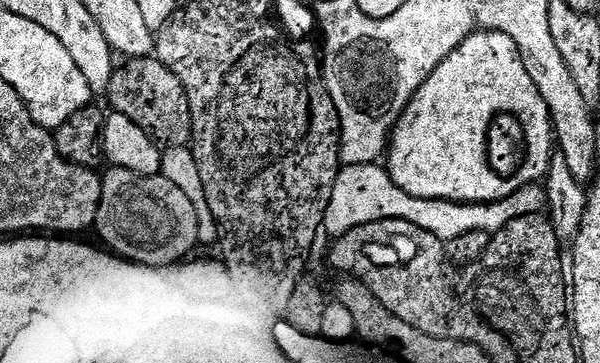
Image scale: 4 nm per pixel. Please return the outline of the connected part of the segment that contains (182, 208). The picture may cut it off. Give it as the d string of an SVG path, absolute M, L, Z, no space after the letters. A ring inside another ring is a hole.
M118 167L108 170L102 174L101 201L93 226L108 246L122 241L127 245L171 245L174 241L196 240L197 211L191 197L177 183L159 173L138 173Z

